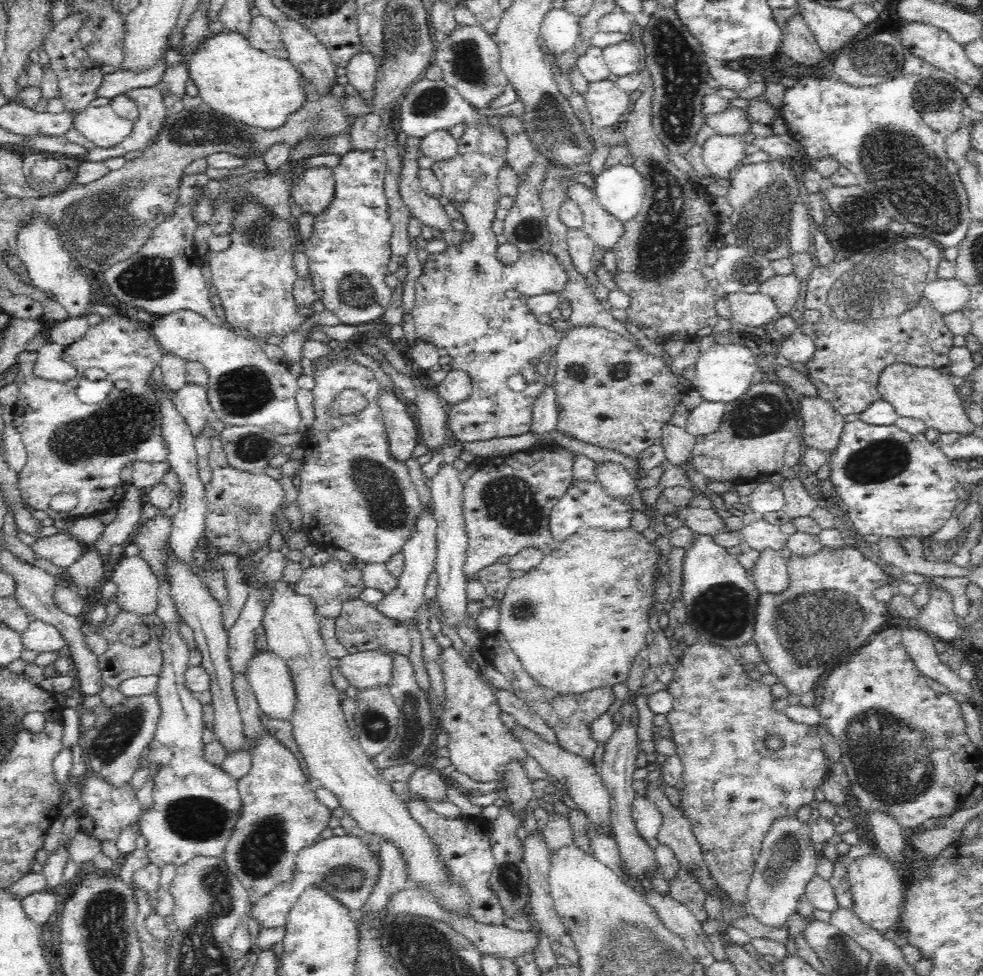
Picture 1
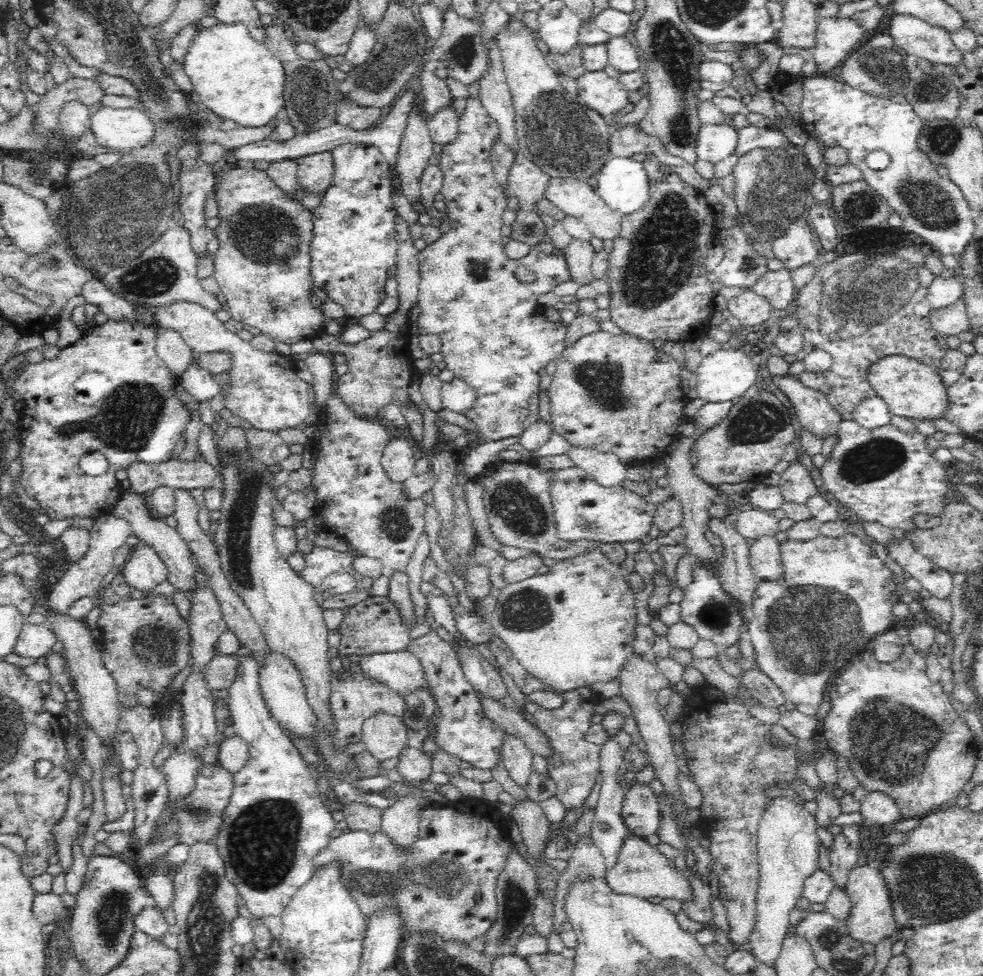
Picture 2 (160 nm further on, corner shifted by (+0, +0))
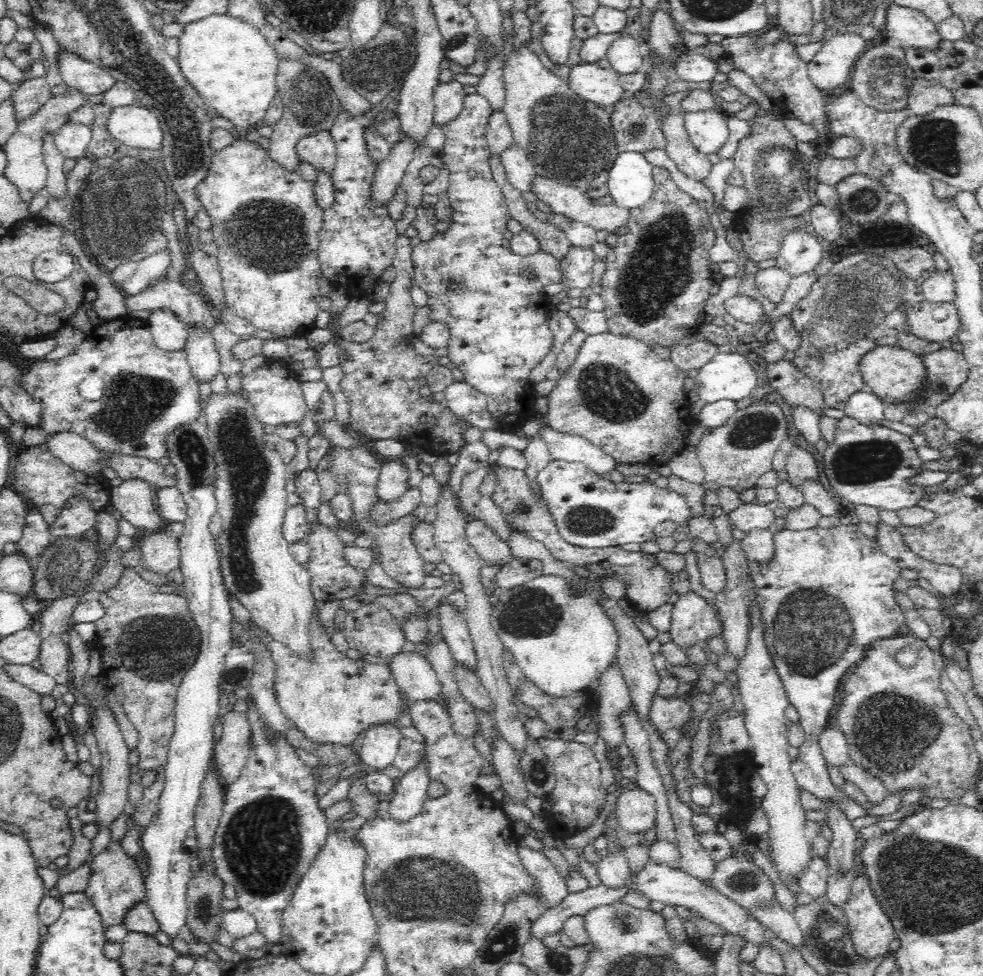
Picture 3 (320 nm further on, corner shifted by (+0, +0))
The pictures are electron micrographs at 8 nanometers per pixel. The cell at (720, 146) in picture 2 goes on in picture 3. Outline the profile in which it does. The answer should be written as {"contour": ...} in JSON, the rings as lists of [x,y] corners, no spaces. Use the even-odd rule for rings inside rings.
{"contour":[[[721,110],[713,112],[686,113],[686,130],[690,141],[700,154],[718,154],[718,150],[730,138],[726,115]]]}

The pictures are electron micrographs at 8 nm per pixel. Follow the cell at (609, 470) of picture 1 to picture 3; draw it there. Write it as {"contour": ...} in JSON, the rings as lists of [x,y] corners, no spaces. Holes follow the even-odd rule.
{"contour":[[[545,425],[539,430],[542,440],[546,441],[551,458],[585,465],[588,472],[604,476],[616,470],[616,461],[600,447],[579,436],[556,432]]]}

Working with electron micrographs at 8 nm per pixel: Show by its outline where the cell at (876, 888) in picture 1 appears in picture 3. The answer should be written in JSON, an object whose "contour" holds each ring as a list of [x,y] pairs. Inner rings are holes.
{"contour":[[[860,874],[851,882],[851,894],[842,910],[849,924],[854,949],[858,951],[858,954],[871,959],[875,956],[886,957],[892,953],[888,946],[895,938],[895,928],[889,915],[882,909],[881,902],[878,901],[877,894],[874,893],[868,875]]]}

